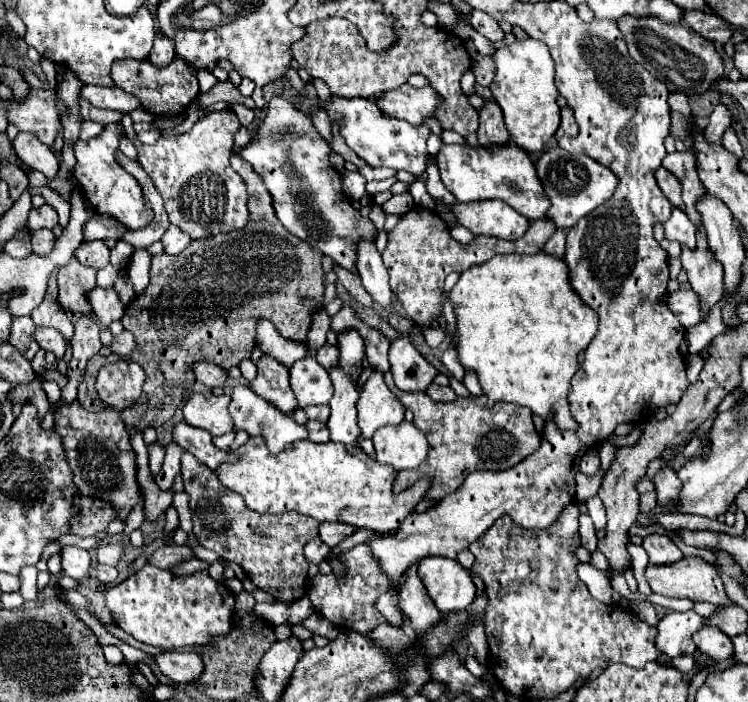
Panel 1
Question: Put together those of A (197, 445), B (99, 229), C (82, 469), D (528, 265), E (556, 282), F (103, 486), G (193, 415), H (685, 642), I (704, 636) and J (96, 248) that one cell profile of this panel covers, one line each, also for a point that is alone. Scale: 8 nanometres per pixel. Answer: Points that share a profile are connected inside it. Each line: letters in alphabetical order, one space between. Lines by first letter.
A
B
C F
D E
G
H
I
J

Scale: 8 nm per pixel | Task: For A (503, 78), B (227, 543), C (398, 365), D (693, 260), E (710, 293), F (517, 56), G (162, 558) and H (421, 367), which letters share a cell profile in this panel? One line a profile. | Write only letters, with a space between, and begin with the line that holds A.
A F
B
C H
D E
G

